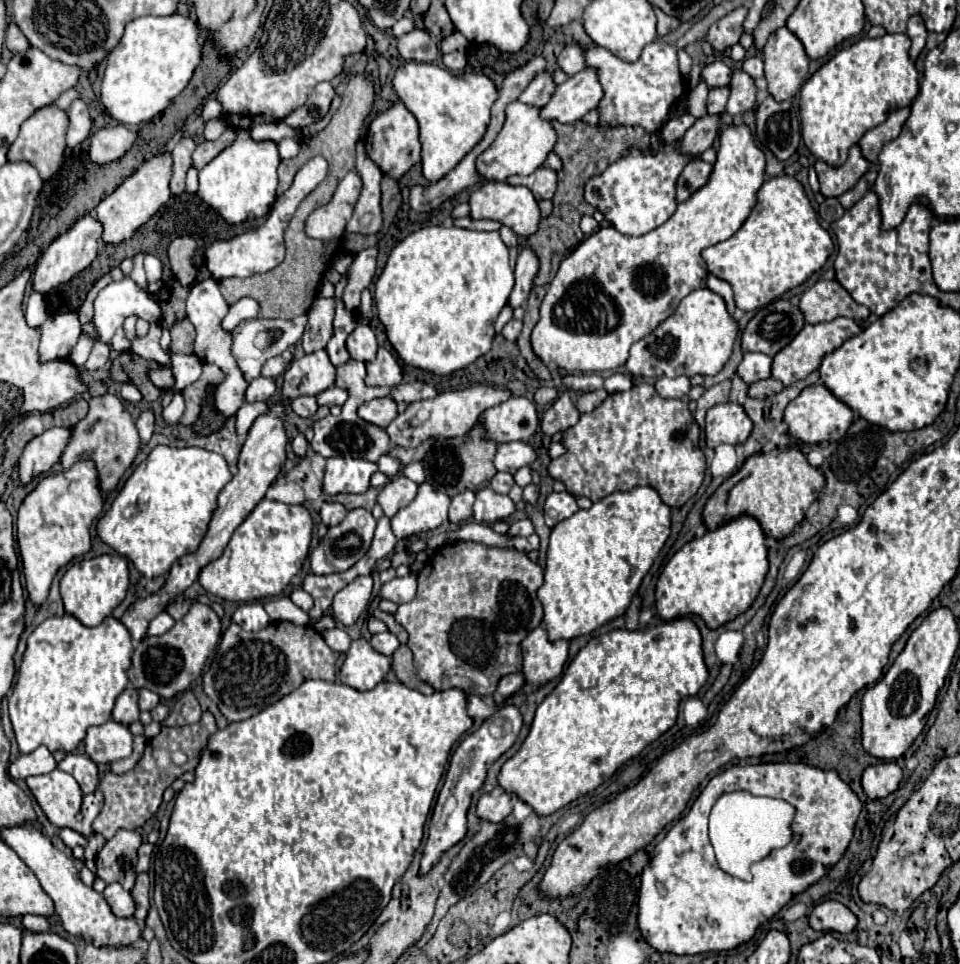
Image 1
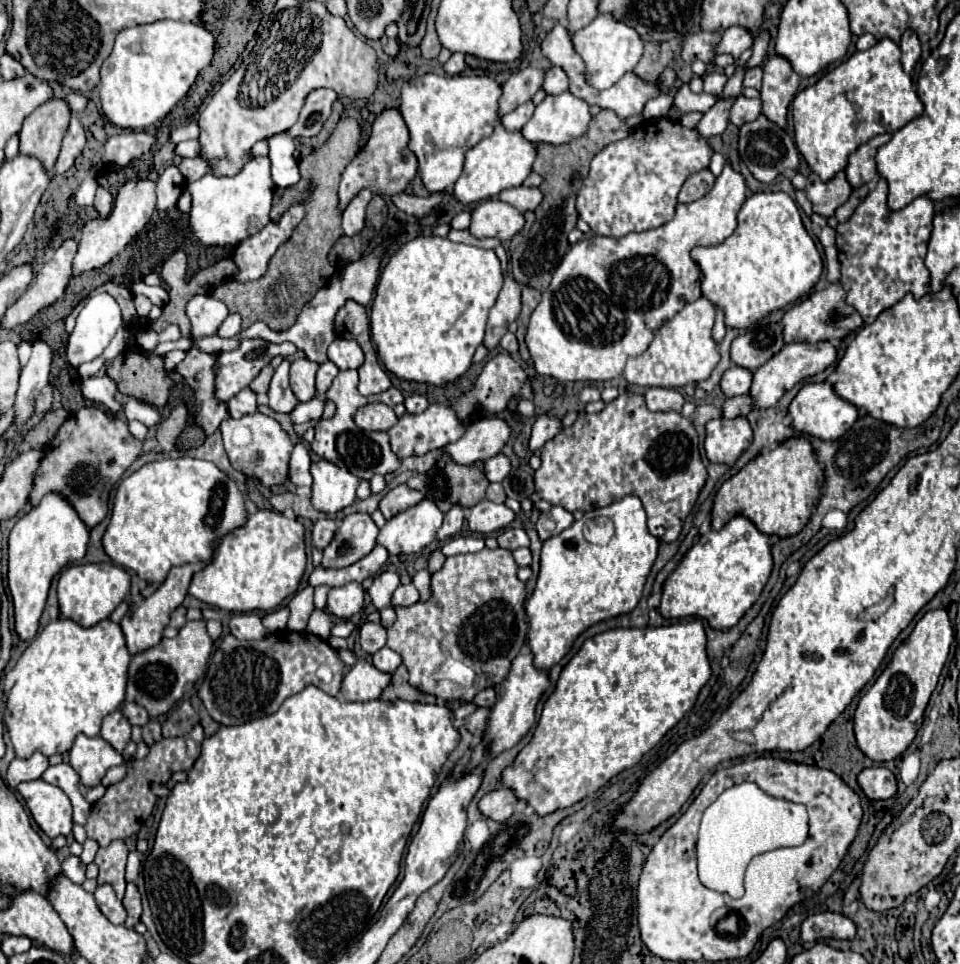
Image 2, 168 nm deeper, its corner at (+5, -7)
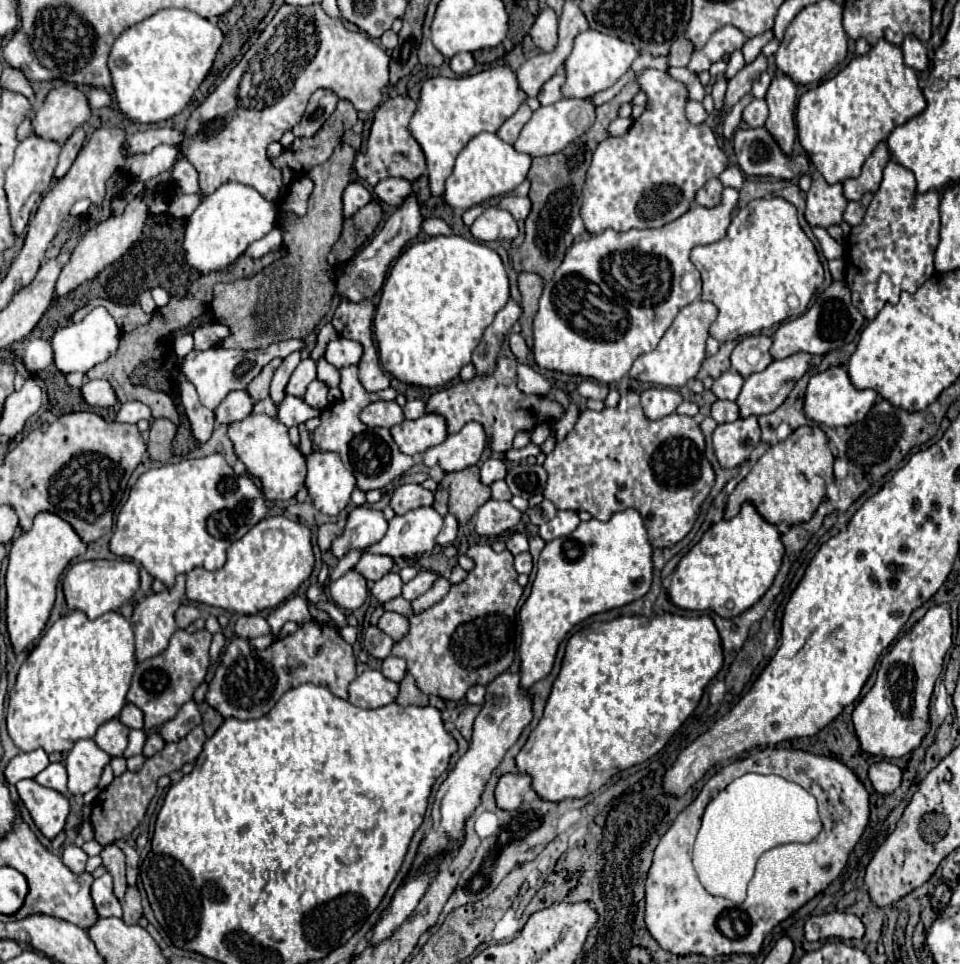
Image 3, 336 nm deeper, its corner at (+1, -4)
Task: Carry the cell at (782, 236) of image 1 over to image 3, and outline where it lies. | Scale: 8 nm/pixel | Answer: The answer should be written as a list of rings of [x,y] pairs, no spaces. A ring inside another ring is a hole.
[[[783,197],[753,199],[747,207],[735,213],[727,237],[711,245],[695,247],[691,251],[691,261],[701,271],[701,279],[703,279],[701,297],[705,301],[711,301],[719,309],[719,315],[709,329],[709,333],[719,343],[753,335],[789,317],[801,315],[807,309],[815,289],[823,283],[823,265],[815,251],[815,245],[799,225],[797,207]]]

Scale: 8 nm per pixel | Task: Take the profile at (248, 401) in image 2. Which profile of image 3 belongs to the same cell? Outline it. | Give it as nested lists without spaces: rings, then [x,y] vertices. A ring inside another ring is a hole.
[[[231,391],[221,405],[215,409],[217,421],[229,425],[233,421],[243,421],[253,411],[253,399],[247,395],[247,391]]]

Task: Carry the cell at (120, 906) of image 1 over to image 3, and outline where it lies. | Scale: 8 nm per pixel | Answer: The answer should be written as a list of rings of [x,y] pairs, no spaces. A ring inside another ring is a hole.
[[[105,873],[103,877],[93,881],[91,887],[91,897],[95,903],[95,909],[101,917],[117,917],[121,919],[121,905],[117,901],[117,897],[113,895],[113,879],[109,873]]]

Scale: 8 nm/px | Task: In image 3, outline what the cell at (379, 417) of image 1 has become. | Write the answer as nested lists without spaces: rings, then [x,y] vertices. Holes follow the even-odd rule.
[[[385,401],[369,403],[361,411],[359,417],[367,427],[387,427],[387,429],[391,429],[393,425],[397,425],[405,419],[403,409],[395,401],[391,401],[391,403],[385,403]]]

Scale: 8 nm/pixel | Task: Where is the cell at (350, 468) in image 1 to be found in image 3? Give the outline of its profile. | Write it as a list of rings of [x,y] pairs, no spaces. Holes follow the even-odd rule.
[[[313,451],[307,457],[305,485],[315,509],[325,515],[339,515],[349,505],[357,481],[337,453]]]

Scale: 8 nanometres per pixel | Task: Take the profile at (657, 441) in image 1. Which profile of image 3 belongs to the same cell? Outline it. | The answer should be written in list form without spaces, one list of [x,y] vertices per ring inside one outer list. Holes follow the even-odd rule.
[[[629,390],[627,395],[621,397],[617,407],[607,407],[603,411],[581,411],[575,427],[561,443],[555,445],[543,463],[549,475],[543,497],[549,499],[557,509],[589,511],[601,521],[607,521],[615,511],[633,507],[643,515],[651,545],[673,547],[691,531],[699,507],[715,483],[713,467],[703,451],[705,437],[693,417],[671,413],[663,419],[651,421],[641,409],[640,394]]]

